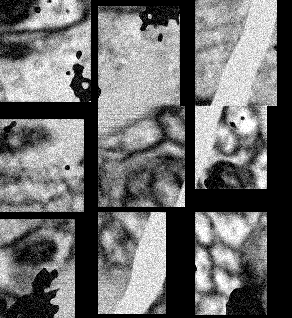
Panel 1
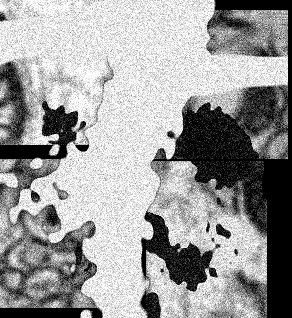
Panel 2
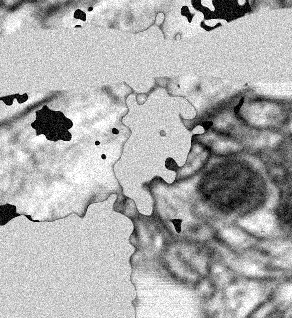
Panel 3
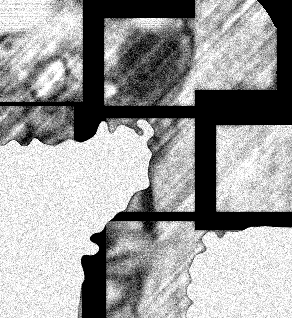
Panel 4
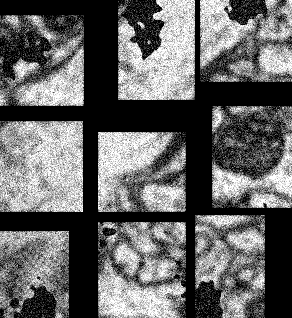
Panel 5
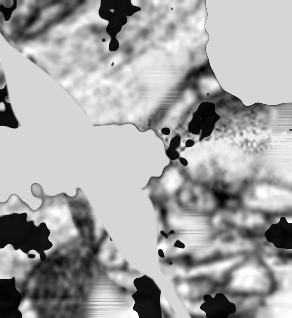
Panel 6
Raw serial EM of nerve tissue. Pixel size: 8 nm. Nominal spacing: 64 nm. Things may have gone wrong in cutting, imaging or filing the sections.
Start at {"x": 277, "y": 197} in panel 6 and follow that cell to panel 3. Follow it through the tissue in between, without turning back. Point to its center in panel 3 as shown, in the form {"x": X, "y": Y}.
{"x": 230, "y": 235}

